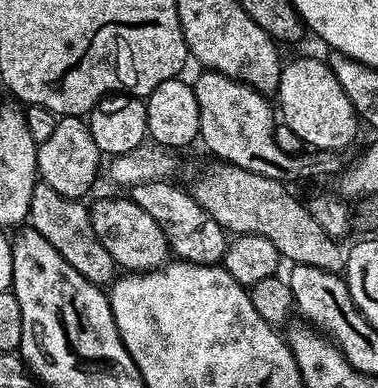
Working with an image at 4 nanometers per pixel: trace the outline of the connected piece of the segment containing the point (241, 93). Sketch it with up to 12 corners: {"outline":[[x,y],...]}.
{"outline":[[203,70],[199,140],[217,160],[284,184],[337,176],[336,151],[293,156],[254,87]]}

